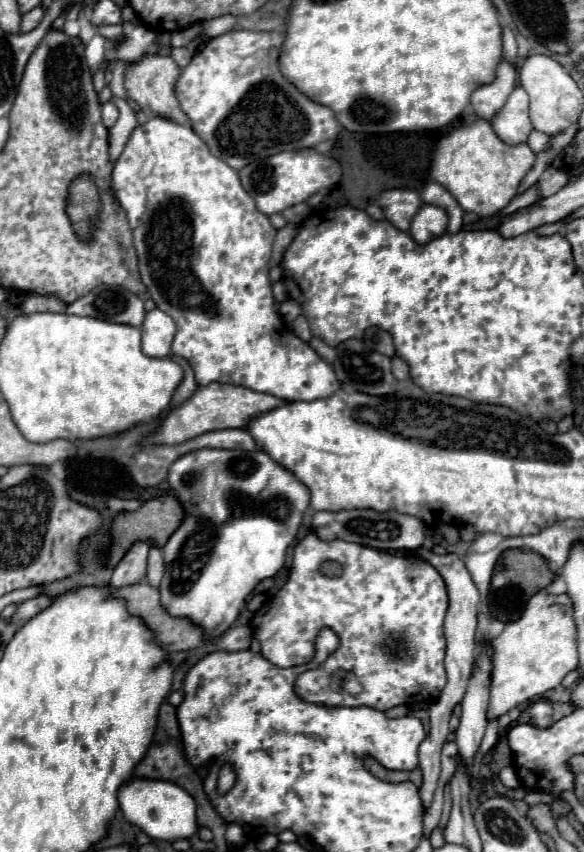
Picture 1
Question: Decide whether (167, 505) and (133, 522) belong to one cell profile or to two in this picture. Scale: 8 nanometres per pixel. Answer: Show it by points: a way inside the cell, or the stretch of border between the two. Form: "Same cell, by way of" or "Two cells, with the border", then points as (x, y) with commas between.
Same cell, by way of (153, 517)

